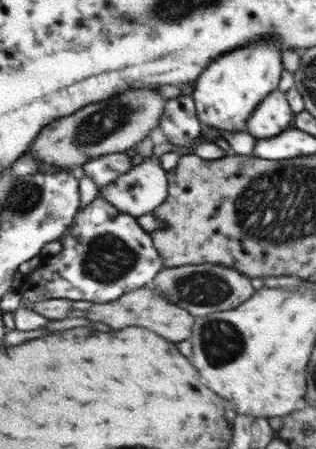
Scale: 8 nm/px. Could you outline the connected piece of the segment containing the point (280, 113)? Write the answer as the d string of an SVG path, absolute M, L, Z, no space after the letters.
M275 90L254 111L247 122L246 131L256 139L267 139L283 133L293 126L295 115L286 92Z

